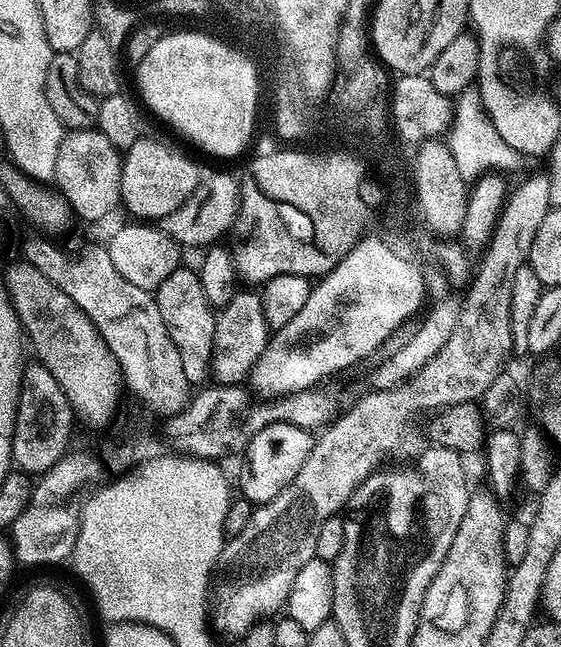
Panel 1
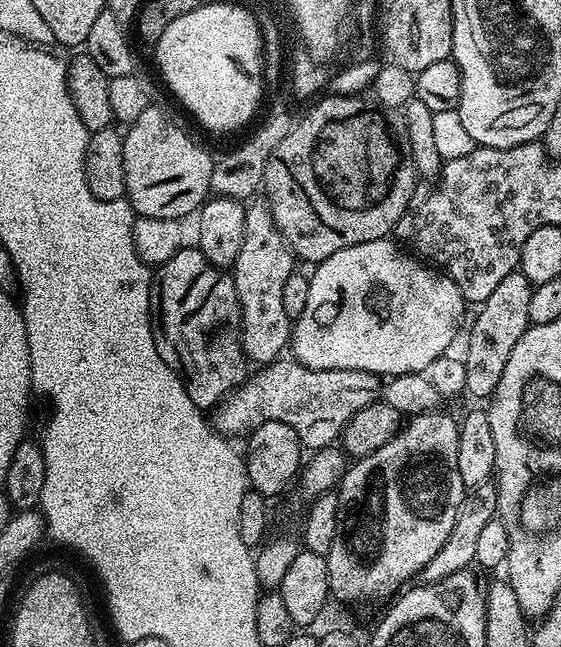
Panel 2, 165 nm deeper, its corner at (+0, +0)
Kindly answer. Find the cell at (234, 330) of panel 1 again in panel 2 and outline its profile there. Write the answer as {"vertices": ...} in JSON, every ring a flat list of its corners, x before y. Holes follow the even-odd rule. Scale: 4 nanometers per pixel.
{"vertices":[[249,203,244,209,244,241,242,250,238,250,236,263,232,265,232,281,240,295,240,337,244,352,253,365,263,366,274,360,281,359,280,352,289,347,292,339,292,326,294,321,286,314,282,293,286,287,286,278,294,271,294,257,291,248,282,238,282,234,276,228,272,217,272,209,267,203]]}

